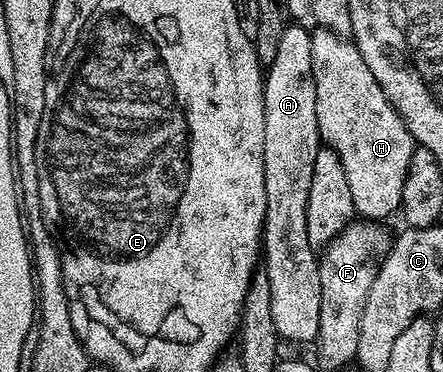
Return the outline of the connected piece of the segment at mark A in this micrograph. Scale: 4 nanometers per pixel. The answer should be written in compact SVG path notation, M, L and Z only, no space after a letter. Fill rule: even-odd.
M300 23L285 26L277 54L265 74L266 219L262 269L269 276L270 308L278 337L285 342L312 343L318 335L318 315L322 315L322 275L317 250L310 247L310 235L306 235L306 203L310 203L310 179L314 179L314 159L318 159L322 142L317 121L312 37L303 27Z

